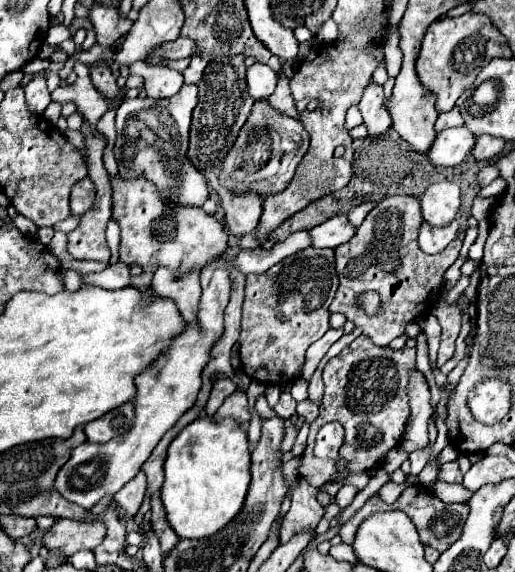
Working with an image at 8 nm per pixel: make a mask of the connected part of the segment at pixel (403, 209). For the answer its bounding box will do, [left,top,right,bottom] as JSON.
[330,196,462,346]

